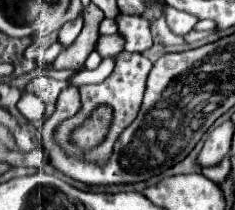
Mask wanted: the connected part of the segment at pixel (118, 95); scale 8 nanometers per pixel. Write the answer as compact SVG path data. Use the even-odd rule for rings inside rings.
M122 50L118 56L116 56L116 68L114 72L100 84L86 84L86 86L78 86L78 92L80 92L80 98L82 98L82 108L78 114L74 114L72 118L68 118L66 122L62 122L62 126L58 126L58 130L54 132L54 140L58 142L58 146L64 146L64 154L70 154L70 156L78 156L78 150L74 150L70 144L68 144L68 136L70 132L80 126L88 116L90 112L98 106L98 104L110 104L112 110L114 110L114 120L110 124L110 130L106 139L96 148L92 149L86 154L86 159L89 162L95 163L97 165L102 165L110 160L112 156L112 148L114 148L114 142L118 140L118 136L122 134L122 130L126 130L138 110L140 110L140 104L142 104L142 96L144 96L144 86L146 86L146 78L152 70L152 62L148 58L144 58L142 54L130 54L126 50Z

